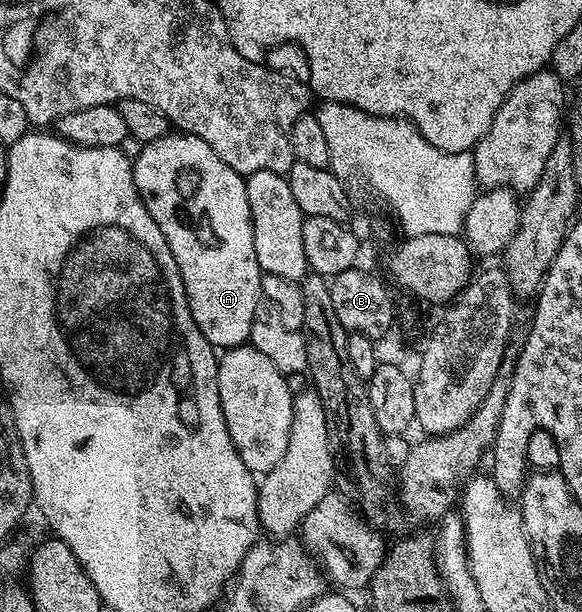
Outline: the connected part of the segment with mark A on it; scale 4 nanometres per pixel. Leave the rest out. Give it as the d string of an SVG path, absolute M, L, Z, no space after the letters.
M169 133L158 141L143 144L139 150L132 164L134 185L146 205L146 213L154 217L158 229L162 229L162 237L166 237L166 245L170 245L170 253L174 253L174 261L178 261L178 273L182 273L182 285L186 289L194 325L198 325L202 337L206 337L213 349L247 344L250 325L254 325L254 313L262 302L262 272L258 253L254 253L254 229L250 201L246 201L245 176L230 169L230 165L202 141L202 137Z

